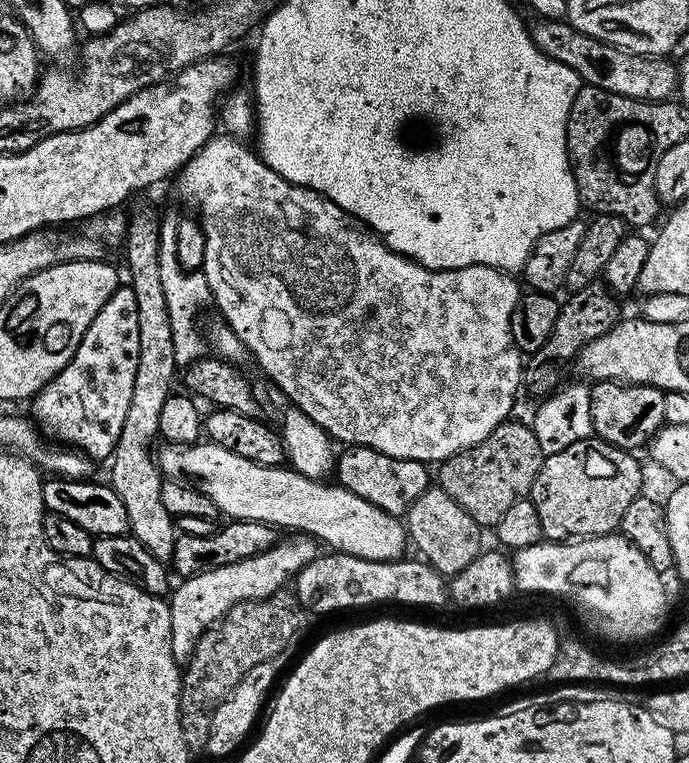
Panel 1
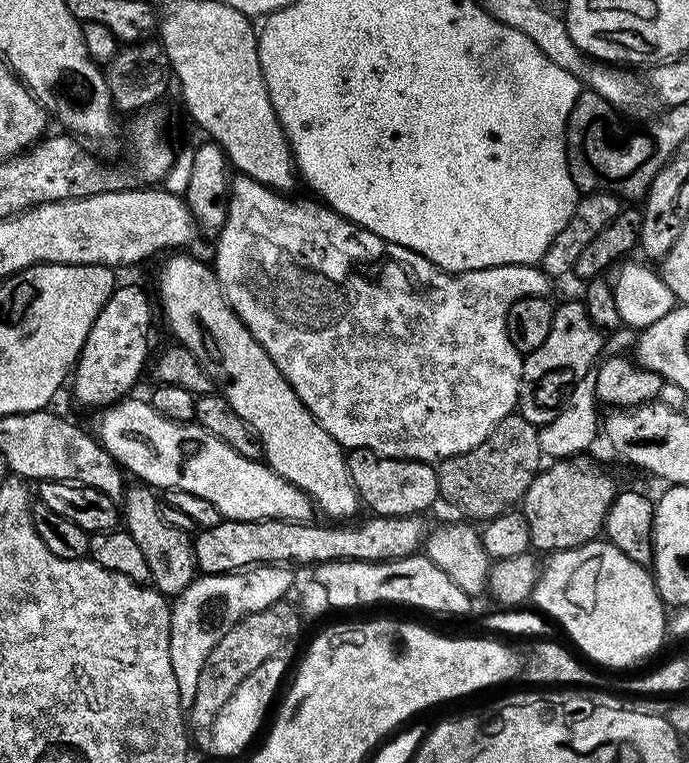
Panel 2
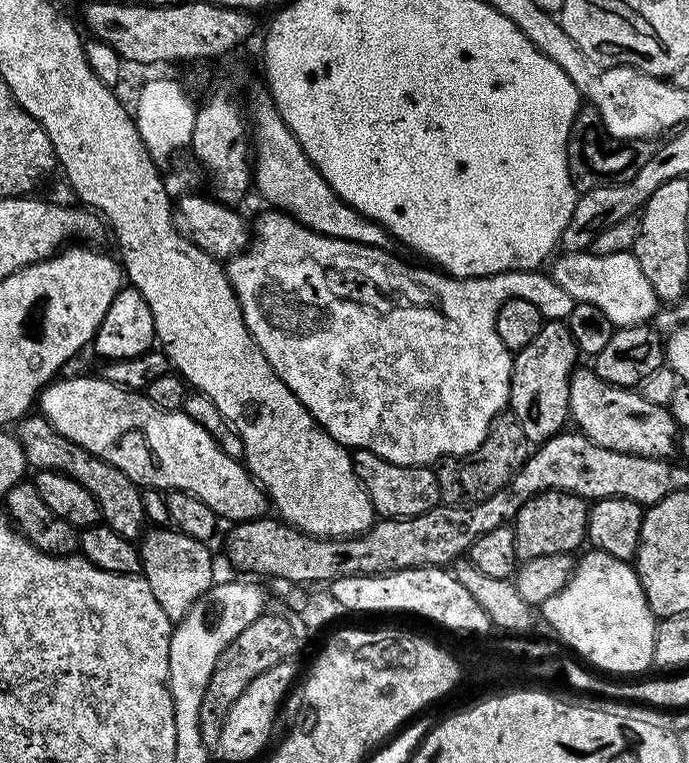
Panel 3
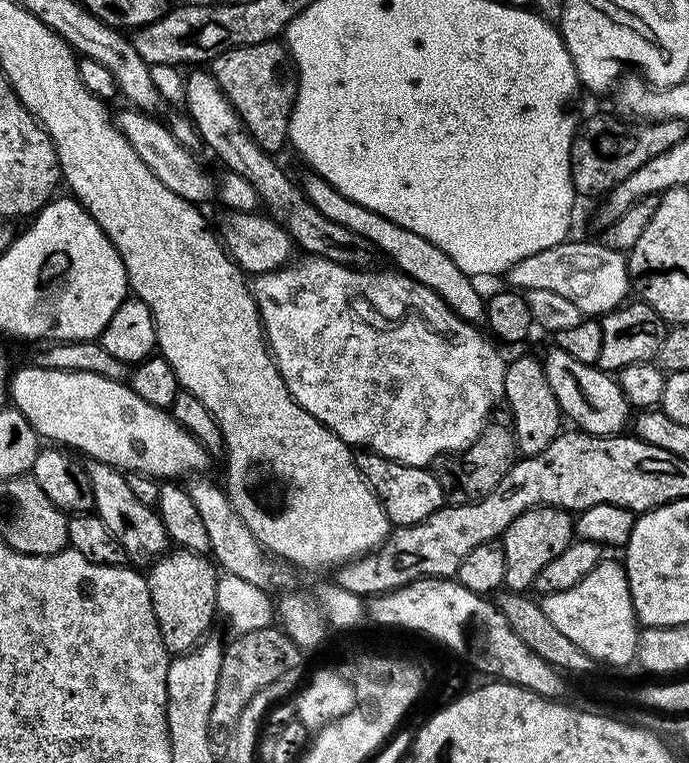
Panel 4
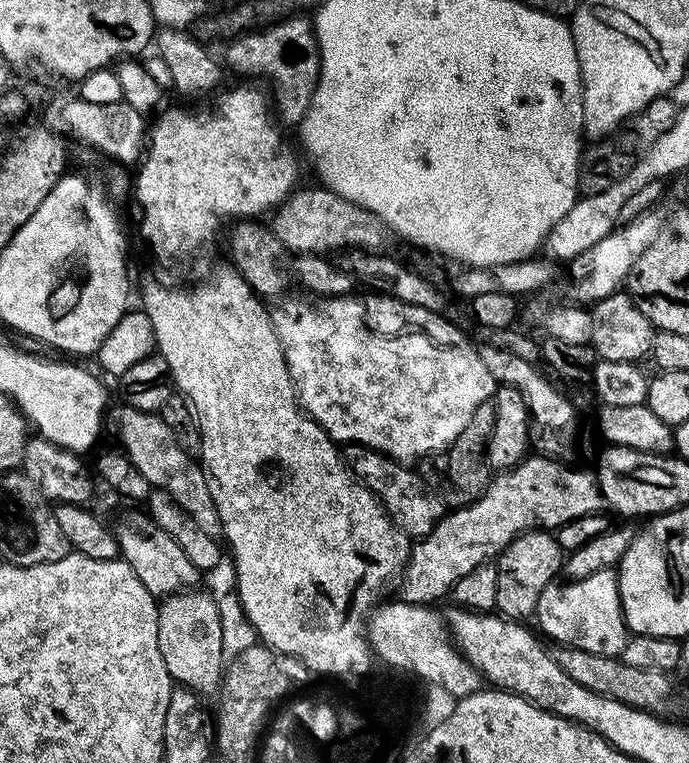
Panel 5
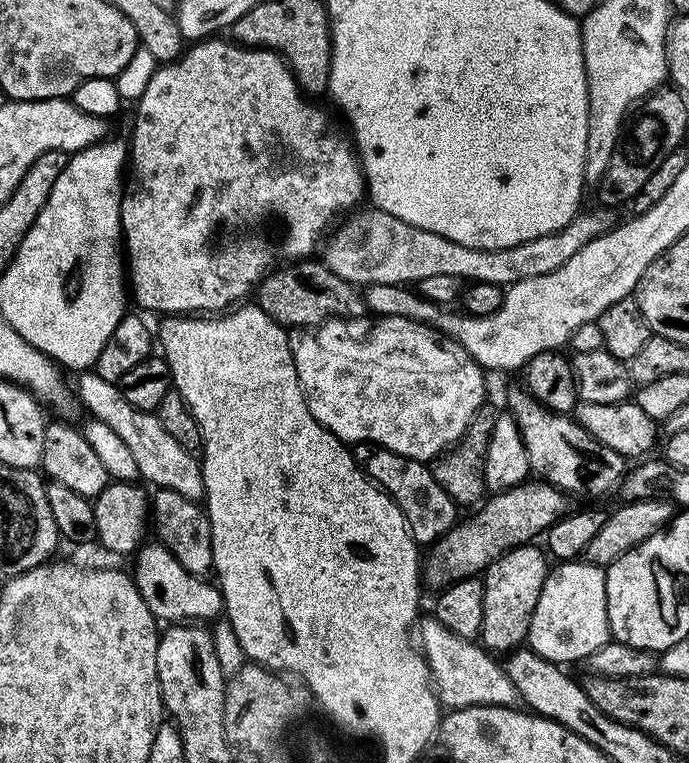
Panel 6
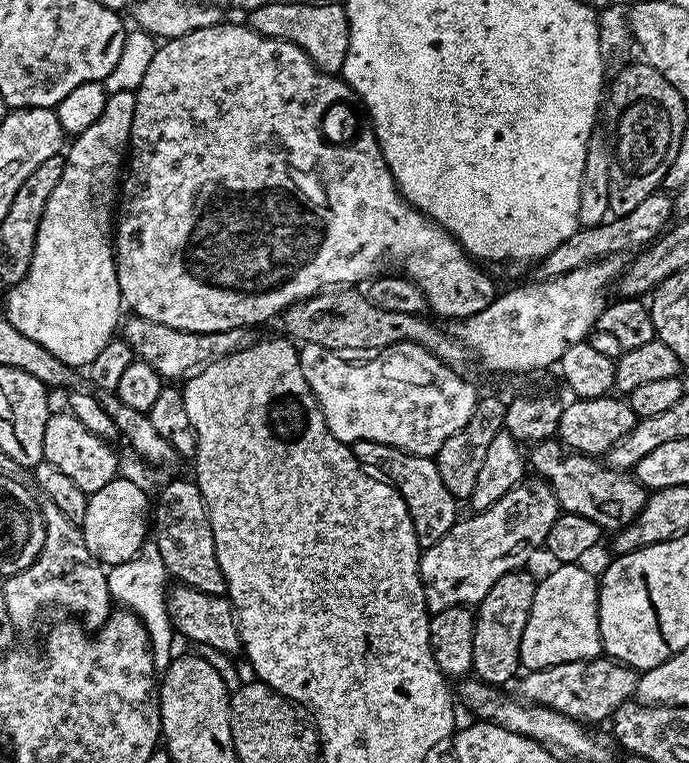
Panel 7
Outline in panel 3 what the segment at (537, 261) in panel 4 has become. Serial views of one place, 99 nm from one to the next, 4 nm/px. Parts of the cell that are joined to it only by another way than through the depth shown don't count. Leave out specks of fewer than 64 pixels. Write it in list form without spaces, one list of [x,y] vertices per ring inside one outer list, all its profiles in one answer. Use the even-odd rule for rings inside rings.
[[[591,250],[564,252],[557,255],[551,264],[550,274],[554,282],[558,282],[562,290],[569,292],[570,298],[598,306],[598,310],[602,310],[602,314],[606,314],[606,318],[610,318],[610,322],[616,328],[646,324],[653,319],[651,316],[655,314],[658,307],[654,286],[646,282],[646,274],[642,274],[631,252],[605,256],[594,254]]]

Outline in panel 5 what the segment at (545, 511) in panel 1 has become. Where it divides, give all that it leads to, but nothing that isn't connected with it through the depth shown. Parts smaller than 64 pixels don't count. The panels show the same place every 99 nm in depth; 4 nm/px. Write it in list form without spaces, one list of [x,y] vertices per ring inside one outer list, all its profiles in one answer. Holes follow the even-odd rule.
[[[551,531],[523,532],[504,548],[495,565],[498,584],[495,611],[509,620],[524,622],[527,616],[528,619],[535,617],[542,590],[546,590],[546,586],[557,579],[562,568],[562,550]]]

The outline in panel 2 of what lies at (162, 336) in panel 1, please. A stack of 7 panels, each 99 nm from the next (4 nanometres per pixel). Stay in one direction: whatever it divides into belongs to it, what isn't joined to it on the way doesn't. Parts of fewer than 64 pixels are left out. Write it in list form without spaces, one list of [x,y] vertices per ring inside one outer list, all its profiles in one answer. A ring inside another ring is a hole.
[[[132,482],[125,487],[122,497],[122,528],[142,550],[146,557],[146,566],[150,566],[151,587],[161,596],[175,598],[196,579],[198,569],[192,549],[193,537],[162,519],[161,501],[149,485]]]

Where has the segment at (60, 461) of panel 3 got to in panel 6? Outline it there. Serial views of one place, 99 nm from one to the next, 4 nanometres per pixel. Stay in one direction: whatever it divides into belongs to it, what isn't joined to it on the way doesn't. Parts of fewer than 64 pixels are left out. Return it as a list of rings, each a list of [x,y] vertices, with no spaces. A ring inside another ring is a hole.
[[[159,542],[145,543],[135,553],[136,572],[134,579],[138,594],[142,594],[142,602],[155,616],[157,621],[167,622],[169,625],[182,624],[185,622],[208,622],[218,617],[224,611],[224,596],[220,593],[215,583],[207,584],[209,581],[202,576],[190,574],[170,550],[166,550]],[[168,620],[168,621],[164,621]]]

